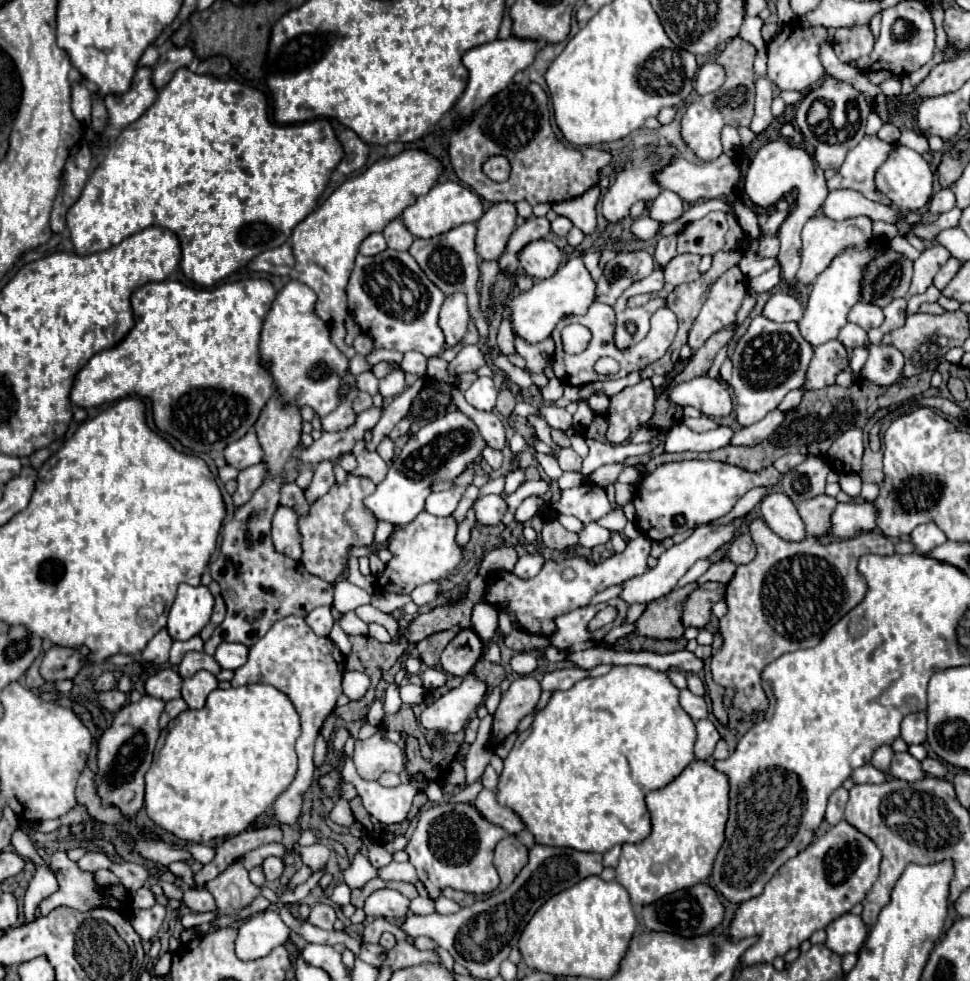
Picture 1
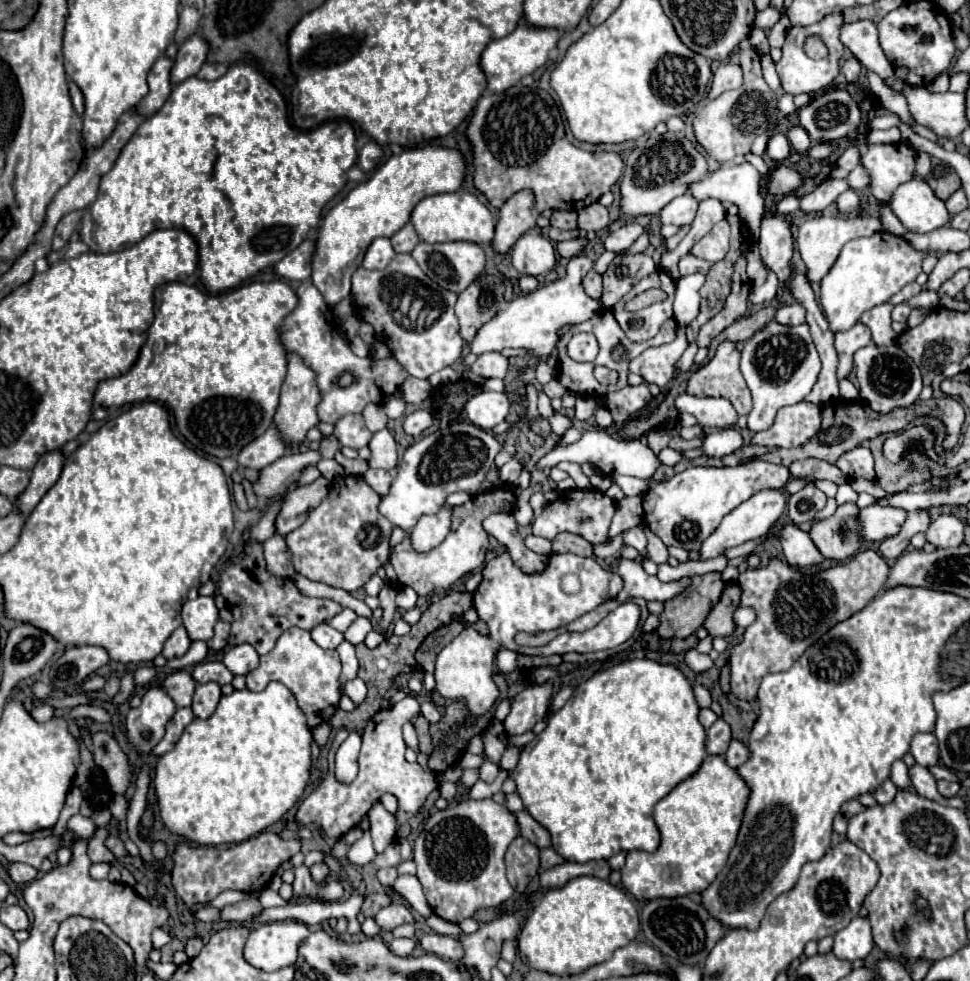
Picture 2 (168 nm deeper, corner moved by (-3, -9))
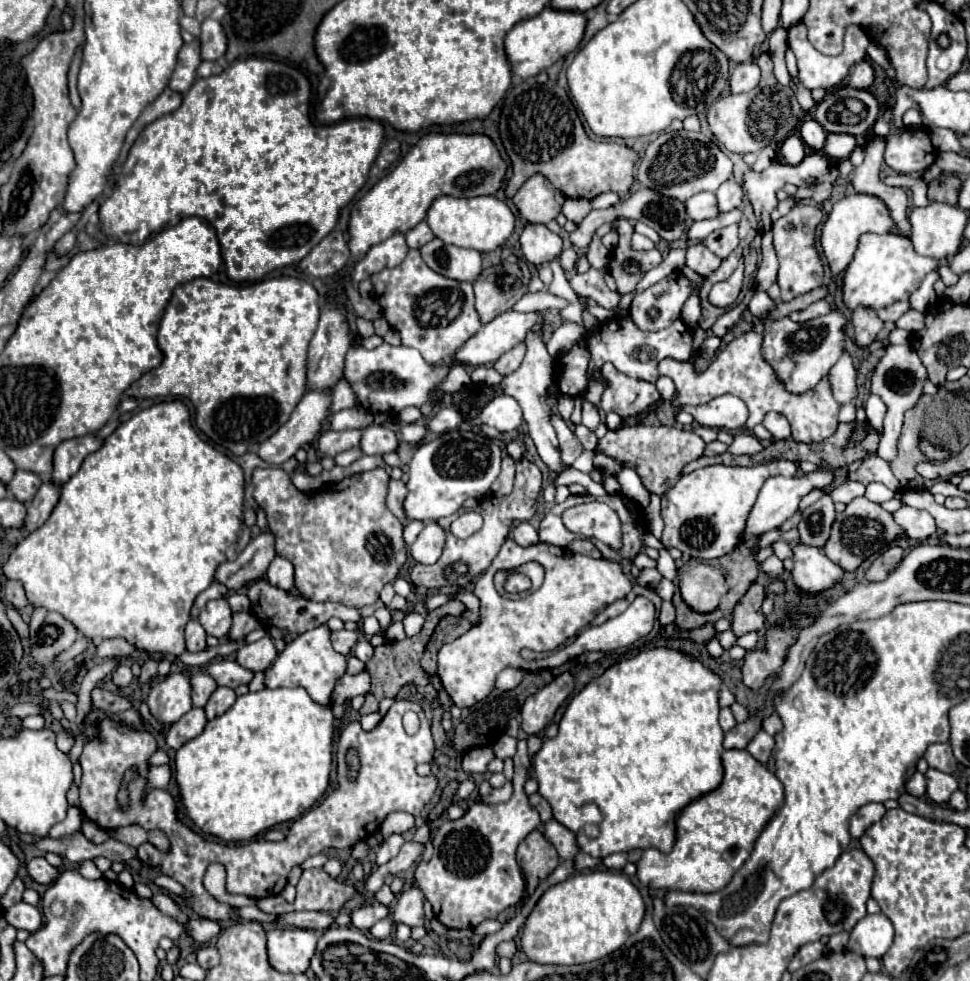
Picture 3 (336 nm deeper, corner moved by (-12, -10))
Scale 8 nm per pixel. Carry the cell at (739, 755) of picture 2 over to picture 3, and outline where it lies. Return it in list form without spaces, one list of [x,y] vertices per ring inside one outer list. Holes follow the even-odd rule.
[[[760,730],[760,732],[750,740],[750,744],[746,746],[746,750],[748,750],[758,762],[762,762],[762,764],[768,762],[772,748],[774,748],[774,738],[772,738],[770,734],[766,734],[764,730]]]

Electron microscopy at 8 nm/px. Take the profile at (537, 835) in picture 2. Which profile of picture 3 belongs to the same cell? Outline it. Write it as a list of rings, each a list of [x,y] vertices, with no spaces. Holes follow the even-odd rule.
[[[556,820],[544,822],[542,834],[558,850],[562,860],[572,860],[578,854],[578,846],[576,846],[574,834],[568,828],[564,828],[560,822],[556,822]]]

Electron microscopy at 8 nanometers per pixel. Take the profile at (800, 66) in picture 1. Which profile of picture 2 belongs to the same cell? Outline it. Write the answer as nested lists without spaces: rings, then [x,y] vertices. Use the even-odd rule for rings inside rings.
[[[835,13],[835,15],[829,15],[825,17],[823,21],[815,23],[815,25],[809,25],[809,27],[791,27],[787,31],[787,37],[785,37],[785,45],[783,45],[783,59],[777,63],[777,73],[779,73],[779,79],[781,79],[781,85],[787,93],[791,95],[799,95],[799,93],[815,93],[815,91],[821,91],[825,87],[829,87],[833,83],[833,79],[837,77],[839,73],[839,61],[843,57],[843,43],[839,41],[839,29],[843,25],[843,15],[841,13]],[[811,33],[817,33],[821,35],[821,39],[825,41],[827,49],[829,49],[829,55],[825,59],[809,59],[803,51],[803,41],[807,35]]]

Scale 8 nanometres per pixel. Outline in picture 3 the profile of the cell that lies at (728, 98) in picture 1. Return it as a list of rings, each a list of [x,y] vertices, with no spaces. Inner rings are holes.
[[[760,54],[756,64],[762,70],[760,84],[750,94],[728,94],[714,102],[708,110],[708,124],[714,138],[734,154],[758,152],[766,146],[778,146],[788,138],[788,134],[798,126],[802,110],[790,90],[790,86],[780,86],[772,72],[770,54]]]

